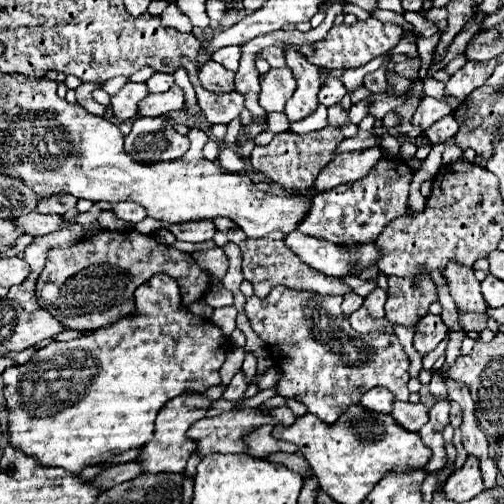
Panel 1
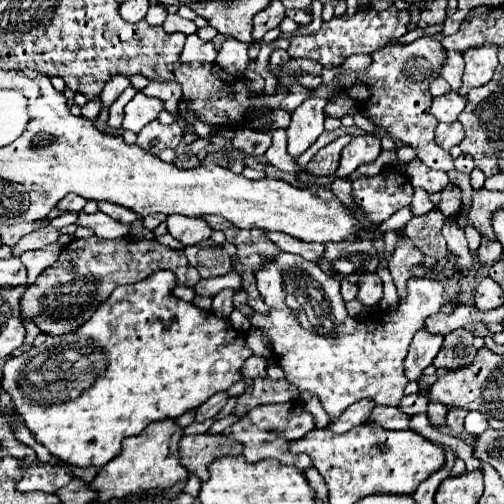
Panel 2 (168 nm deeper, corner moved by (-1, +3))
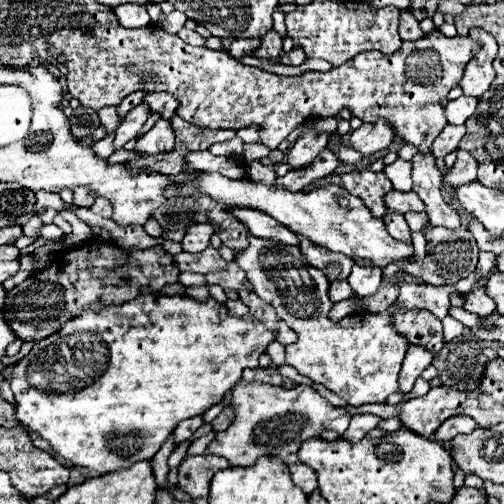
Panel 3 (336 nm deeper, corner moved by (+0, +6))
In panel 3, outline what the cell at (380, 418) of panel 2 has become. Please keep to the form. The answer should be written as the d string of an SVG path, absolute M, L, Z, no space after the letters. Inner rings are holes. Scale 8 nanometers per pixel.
M356 414L352 416L352 422L348 426L348 430L344 432L344 438L350 442L358 442L362 440L372 428L376 428L380 424L382 418L374 416L374 414Z

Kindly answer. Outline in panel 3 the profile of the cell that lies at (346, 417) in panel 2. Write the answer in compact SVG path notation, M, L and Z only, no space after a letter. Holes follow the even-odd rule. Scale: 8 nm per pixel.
M238 382L232 394L232 404L236 408L236 418L224 432L216 434L216 438L208 444L206 452L224 456L230 462L230 466L248 466L254 464L260 456L278 456L282 462L288 464L294 482L306 494L312 494L312 490L316 488L316 472L298 460L298 444L302 444L308 438L318 438L318 430L322 428L330 428L342 434L346 432L348 422L352 418L346 408L328 404L310 386L296 386L292 390L286 390L280 386L268 386L260 382Z

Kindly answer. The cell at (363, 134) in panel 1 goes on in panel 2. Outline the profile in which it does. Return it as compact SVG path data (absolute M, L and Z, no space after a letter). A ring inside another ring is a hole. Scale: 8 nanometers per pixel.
M343 135L335 141L331 141L329 145L325 145L323 149L319 149L311 161L303 167L303 171L311 173L311 175L335 175L339 159L341 159L341 149L351 141L351 135Z

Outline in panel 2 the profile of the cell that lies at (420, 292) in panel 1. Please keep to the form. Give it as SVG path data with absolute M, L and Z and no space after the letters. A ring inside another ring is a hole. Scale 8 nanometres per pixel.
M409 237L399 239L389 259L389 271L393 275L401 299L407 295L407 279L411 277L411 267L419 263L423 263L423 253L413 245L413 241Z

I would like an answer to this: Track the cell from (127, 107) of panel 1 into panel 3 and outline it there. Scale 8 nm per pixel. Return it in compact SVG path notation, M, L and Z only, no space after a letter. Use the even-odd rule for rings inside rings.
M115 131L107 134L103 139L93 144L92 148L99 158L108 158L113 152L113 141L115 137Z

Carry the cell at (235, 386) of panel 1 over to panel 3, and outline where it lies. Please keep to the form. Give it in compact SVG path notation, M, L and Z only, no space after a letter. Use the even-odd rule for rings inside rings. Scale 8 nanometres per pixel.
M194 416L194 418L182 420L182 422L176 426L176 430L174 430L174 440L176 440L176 444L180 444L182 440L188 440L202 424L204 424L202 416Z

